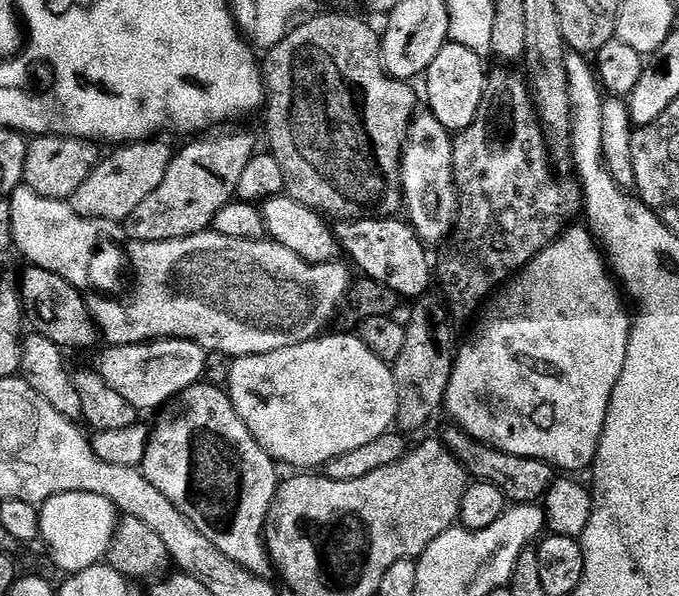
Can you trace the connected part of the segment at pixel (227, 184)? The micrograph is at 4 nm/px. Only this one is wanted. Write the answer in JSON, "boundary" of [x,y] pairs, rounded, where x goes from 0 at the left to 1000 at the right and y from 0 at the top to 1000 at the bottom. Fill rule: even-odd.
{"boundary":[[[324,225],[290,233],[295,235],[290,242],[277,242],[267,255],[264,250],[255,260],[239,312],[233,312],[233,319],[227,319],[227,326],[221,326],[221,332],[215,332],[215,339],[209,339],[209,346],[203,346],[203,352],[197,352],[197,359],[191,359],[191,366],[186,372],[190,404],[239,406],[240,403],[261,403],[293,389],[305,389],[311,384],[321,352],[343,341],[345,331],[353,320],[353,300],[358,297],[358,289],[364,284],[374,260],[371,235],[359,225],[351,228],[318,227]]]}

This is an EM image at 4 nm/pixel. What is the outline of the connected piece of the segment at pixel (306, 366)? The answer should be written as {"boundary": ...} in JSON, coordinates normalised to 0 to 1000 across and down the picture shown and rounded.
{"boundary":[[[473,562],[470,567],[457,574],[445,574],[439,581],[427,581],[421,587],[404,587],[398,594],[384,597],[356,597],[340,606],[342,626],[336,631],[334,656],[342,666],[342,678],[348,683],[348,691],[356,701],[356,708],[368,721],[374,737],[395,757],[402,773],[414,780],[432,779],[436,789],[471,789],[476,787],[492,768],[504,762],[515,762],[515,755],[527,755],[527,748],[539,748],[539,742],[551,742],[563,728],[568,728],[582,713],[583,696],[586,695],[586,654],[583,653],[582,622],[570,611],[563,607],[532,574],[529,562],[518,564],[483,564]]]}

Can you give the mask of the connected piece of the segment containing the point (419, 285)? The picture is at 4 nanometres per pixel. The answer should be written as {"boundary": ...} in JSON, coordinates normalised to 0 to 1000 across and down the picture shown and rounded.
{"boundary":[[[589,366],[568,369],[510,369],[493,378],[492,388],[502,418],[513,421],[513,430],[532,450],[535,461],[545,470],[567,477],[589,500],[626,495],[630,475],[638,475],[639,456],[630,451],[627,411],[613,394],[605,374]]]}

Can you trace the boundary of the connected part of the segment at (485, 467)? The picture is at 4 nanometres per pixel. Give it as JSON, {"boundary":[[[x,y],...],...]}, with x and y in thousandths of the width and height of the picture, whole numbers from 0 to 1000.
{"boundary":[[[682,723],[677,725],[666,725],[660,733],[652,733],[651,743],[666,757],[672,773],[680,780],[697,807],[730,817],[742,831],[744,841],[756,847],[788,846],[803,837],[816,807],[816,787],[811,779],[806,779],[801,772],[736,758],[705,738],[695,737]]]}

